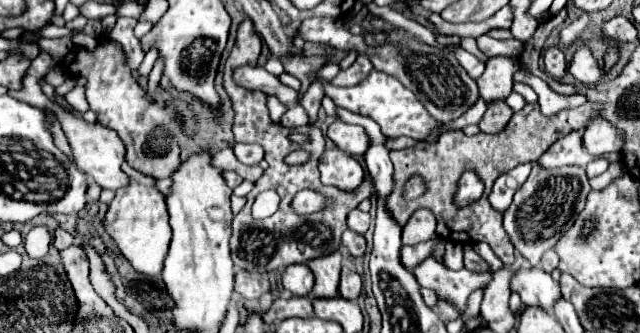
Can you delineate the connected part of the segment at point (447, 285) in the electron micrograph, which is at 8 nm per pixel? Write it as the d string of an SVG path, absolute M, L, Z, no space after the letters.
M429 259L429 261L423 261L423 265L419 265L419 269L415 269L415 277L421 287L433 289L439 295L439 299L453 303L457 307L459 315L463 317L463 313L467 309L467 297L475 289L485 287L493 279L493 273L491 271L475 273L469 269L449 271L435 259Z

